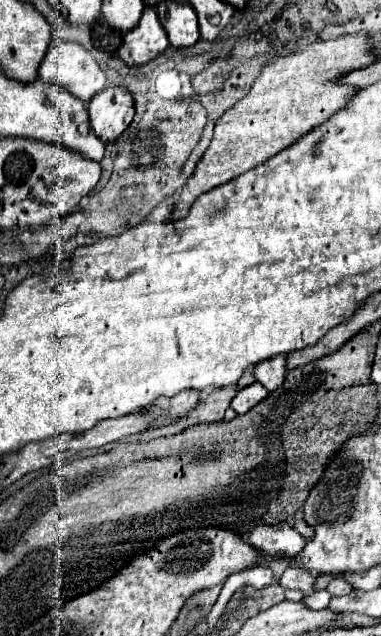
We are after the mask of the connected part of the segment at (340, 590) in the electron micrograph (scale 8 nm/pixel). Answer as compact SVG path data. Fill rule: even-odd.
M331 579L331 583L327 585L327 591L331 595L347 595L347 593L353 591L353 585L345 579Z

